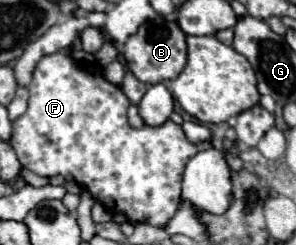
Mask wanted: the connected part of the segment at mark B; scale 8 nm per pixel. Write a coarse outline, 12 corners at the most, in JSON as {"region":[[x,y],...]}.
{"region":[[145,22],[121,48],[143,84],[173,80],[187,62],[185,32]]}

